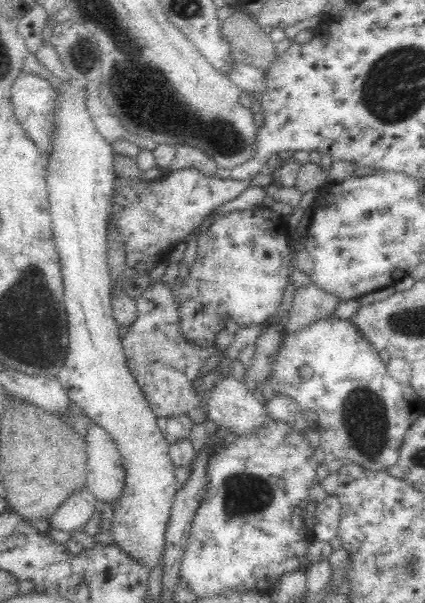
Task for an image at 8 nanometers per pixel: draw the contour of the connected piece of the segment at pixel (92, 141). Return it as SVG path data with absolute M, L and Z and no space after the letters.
M64 83L57 96L57 114L55 114L55 132L53 132L53 150L51 150L51 156L49 156L48 164L46 165L46 176L45 181L47 181L47 192L49 193L49 208L51 209L52 218L52 228L53 236L55 236L55 242L57 242L57 251L59 251L59 265L61 265L61 272L63 272L63 278L65 278L65 307L67 307L68 314L68 335L69 335L69 350L67 350L67 356L63 361L63 366L61 366L61 372L59 372L59 380L66 390L67 396L71 403L79 407L83 407L86 416L95 425L101 426L109 434L109 437L114 441L114 444L118 448L118 452L122 457L122 464L125 470L125 493L123 497L116 503L113 508L113 519L110 526L111 534L113 535L114 542L121 547L121 550L128 554L137 565L141 567L147 567L149 572L157 569L163 559L164 552L164 542L166 528L168 526L168 520L170 519L170 510L172 508L173 502L175 501L177 492L179 490L176 484L175 474L173 464L171 463L171 458L169 457L170 445L165 440L164 436L160 432L160 428L157 427L157 417L153 414L153 411L149 408L147 404L144 392L139 388L136 383L132 372L127 366L127 361L125 360L124 350L122 348L122 336L119 331L119 324L115 320L112 313L112 304L110 295L112 292L112 278L110 277L109 267L107 266L107 241L106 241L106 230L108 226L108 211L110 198L114 194L115 188L115 178L116 171L114 170L114 156L113 146L96 131L95 125L89 116L87 107L85 106L87 90L84 88L84 83Z

